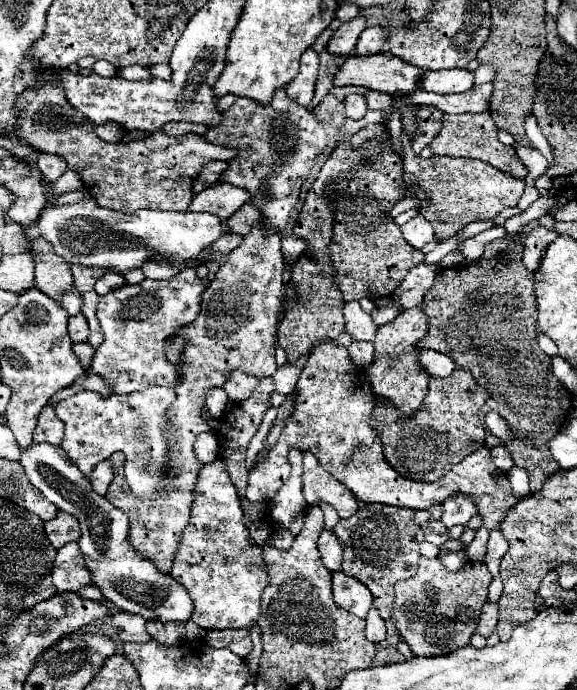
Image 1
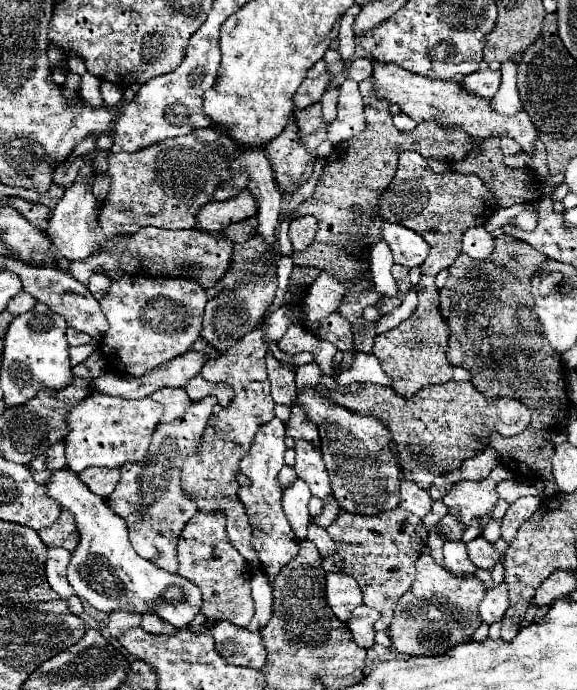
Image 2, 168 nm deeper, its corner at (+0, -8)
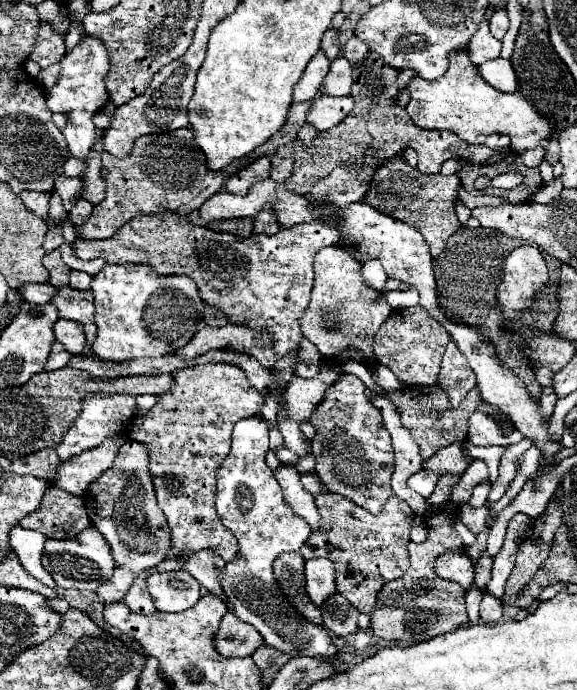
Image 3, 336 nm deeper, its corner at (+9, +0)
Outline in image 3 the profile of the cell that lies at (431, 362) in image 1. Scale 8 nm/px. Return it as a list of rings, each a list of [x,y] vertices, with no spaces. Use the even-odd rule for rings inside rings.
[[[452,339],[445,348],[438,384],[447,394],[450,408],[456,408],[477,384],[467,359]]]

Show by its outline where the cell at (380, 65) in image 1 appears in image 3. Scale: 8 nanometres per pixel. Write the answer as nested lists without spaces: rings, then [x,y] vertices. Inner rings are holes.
[[[468,52],[454,54],[442,78],[424,80],[414,76],[408,84],[408,92],[410,102],[406,112],[414,124],[428,130],[452,130],[470,144],[484,144],[490,134],[506,134],[512,140],[514,152],[522,154],[524,150],[538,146],[540,140],[550,138],[554,132],[554,126],[550,126],[550,122],[546,122],[546,118],[542,118],[518,92],[504,94],[486,86],[486,82],[478,78]]]

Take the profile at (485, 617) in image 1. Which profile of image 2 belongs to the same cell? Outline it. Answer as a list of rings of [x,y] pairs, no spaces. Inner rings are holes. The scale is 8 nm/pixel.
[[[505,582],[493,590],[487,590],[485,598],[479,604],[479,614],[485,624],[499,622],[507,610],[507,586]]]

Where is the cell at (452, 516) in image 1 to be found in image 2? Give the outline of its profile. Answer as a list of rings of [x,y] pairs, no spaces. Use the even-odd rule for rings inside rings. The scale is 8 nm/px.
[[[499,464],[495,470],[491,470],[487,478],[479,482],[463,480],[453,484],[451,490],[447,490],[443,502],[449,508],[449,514],[467,526],[471,520],[483,518],[493,510],[495,502],[499,500],[499,494],[495,490],[497,484],[513,478],[515,474]]]

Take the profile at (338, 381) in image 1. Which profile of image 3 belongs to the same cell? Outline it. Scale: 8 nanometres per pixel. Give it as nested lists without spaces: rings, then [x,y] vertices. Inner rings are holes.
[[[422,469],[410,476],[407,480],[407,484],[423,498],[428,498],[428,496],[434,492],[438,479],[439,475],[437,473]]]

